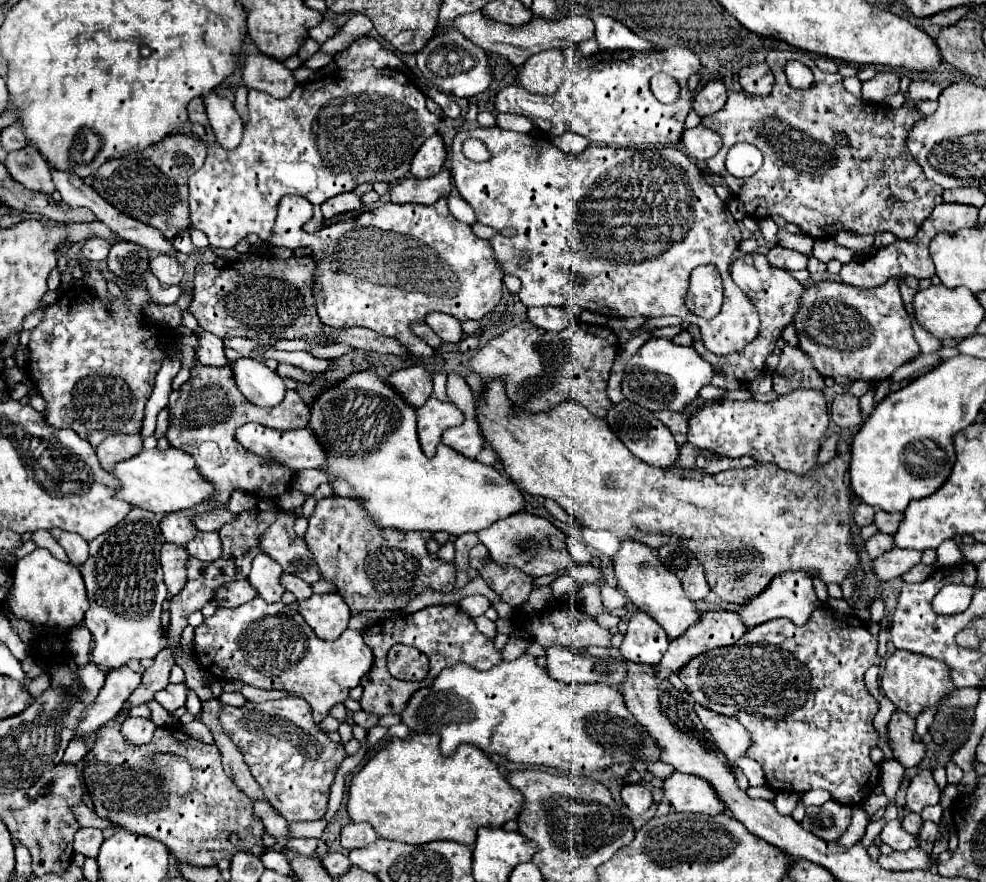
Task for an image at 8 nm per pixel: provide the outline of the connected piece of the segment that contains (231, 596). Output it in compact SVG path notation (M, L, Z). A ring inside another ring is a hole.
M235 580L229 584L223 584L215 590L215 596L211 602L215 602L217 606L225 606L225 608L237 608L249 600L253 600L257 596L257 592L253 592L253 588L247 584L247 580Z

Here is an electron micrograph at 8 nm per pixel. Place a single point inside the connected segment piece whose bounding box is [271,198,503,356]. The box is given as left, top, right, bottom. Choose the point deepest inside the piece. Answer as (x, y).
(397, 263)

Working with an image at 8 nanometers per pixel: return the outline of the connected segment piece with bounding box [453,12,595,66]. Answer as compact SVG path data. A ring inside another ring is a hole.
M473 12L473 14L457 16L453 20L453 28L457 32L461 32L467 40L471 40L475 46L485 50L487 54L505 54L515 66L521 66L529 56L533 56L545 48L569 48L569 46L575 46L575 44L581 44L581 42L593 38L593 34L595 34L591 18L575 16L575 14L569 14L569 16L565 16L565 20L559 20L559 22L547 22L545 18L533 18L529 24L525 24L521 28L513 28L513 26L495 22L487 16L483 16L481 12Z

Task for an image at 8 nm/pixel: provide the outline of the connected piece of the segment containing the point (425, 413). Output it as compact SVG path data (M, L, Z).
M435 396L417 408L417 434L425 456L431 458L441 442L441 434L451 426L461 426L463 420L465 418L455 404L441 402Z

